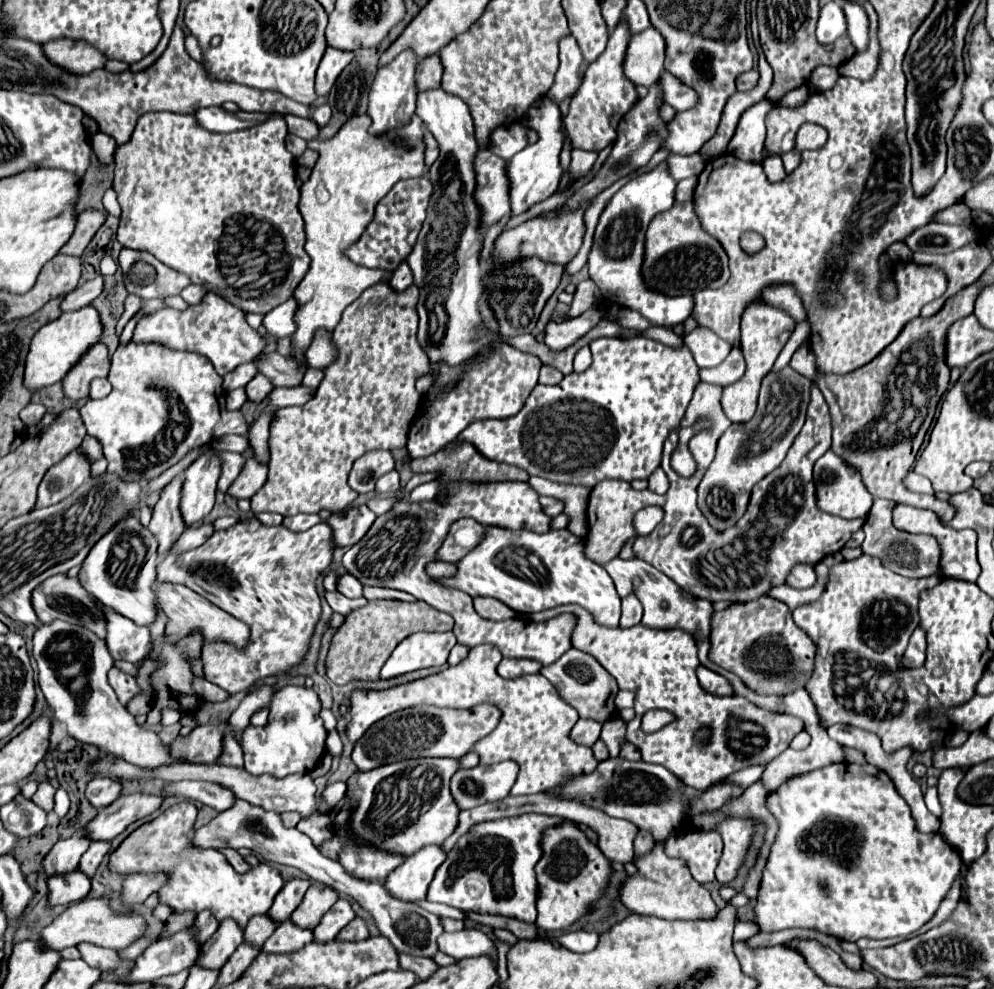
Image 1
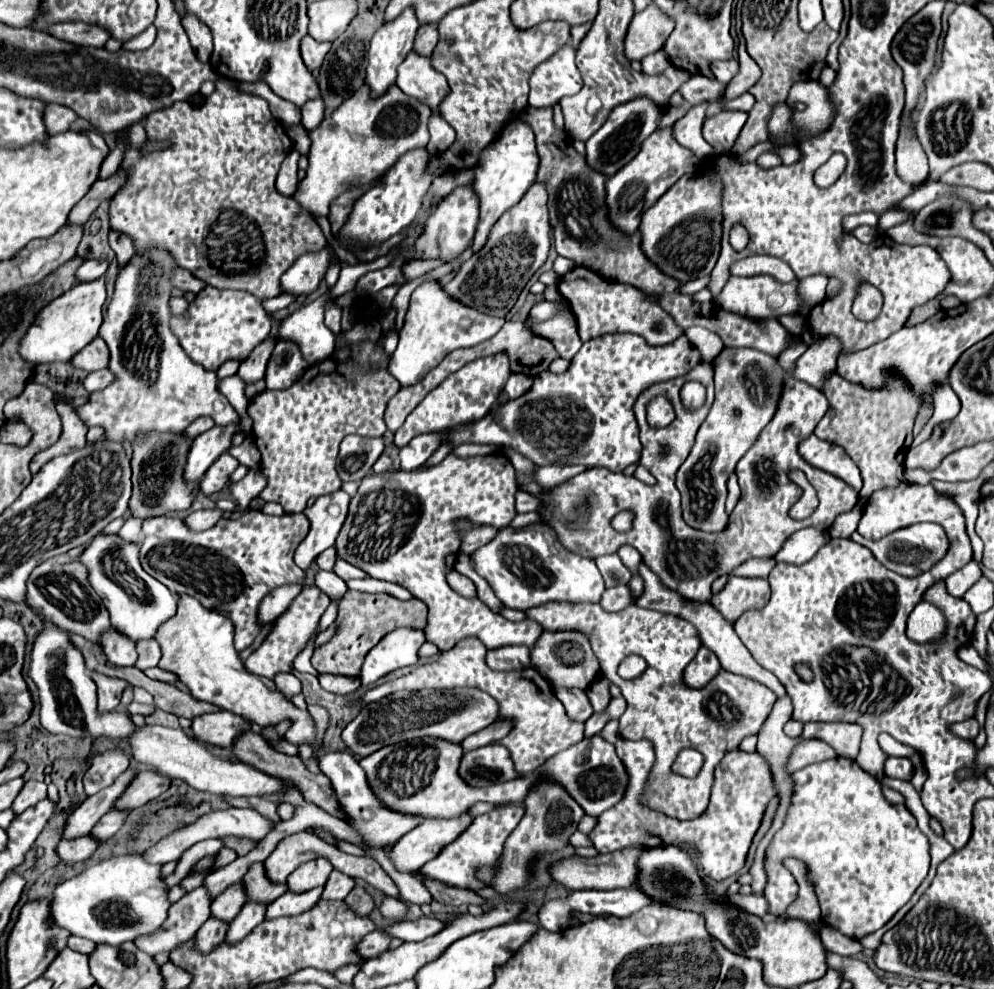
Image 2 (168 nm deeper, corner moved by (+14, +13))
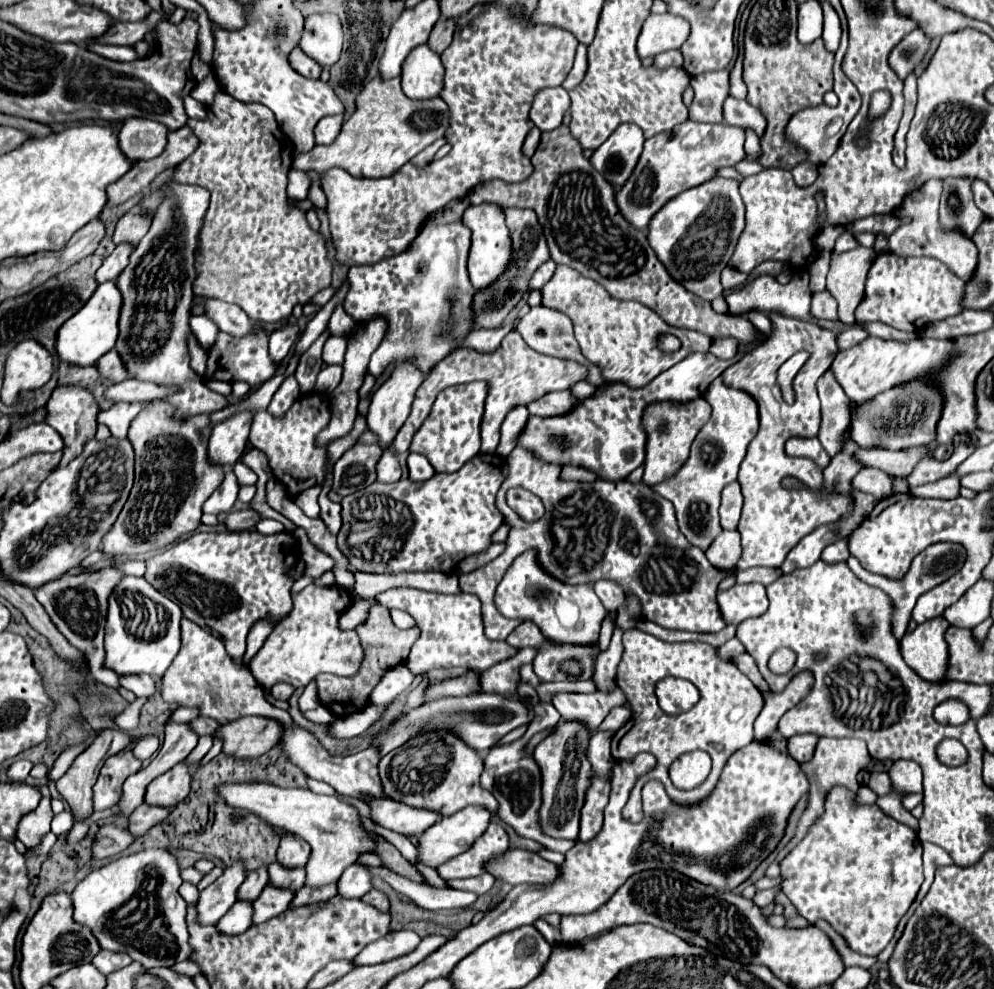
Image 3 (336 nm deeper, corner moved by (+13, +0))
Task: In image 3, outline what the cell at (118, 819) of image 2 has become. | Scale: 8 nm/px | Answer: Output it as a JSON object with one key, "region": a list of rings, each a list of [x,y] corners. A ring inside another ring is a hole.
{"region":[[[143,803],[143,807],[137,807],[131,815],[129,815],[129,823],[127,827],[131,827],[131,833],[135,837],[145,835],[153,825],[161,823],[163,819],[167,819],[171,813],[171,807],[153,807]]]}

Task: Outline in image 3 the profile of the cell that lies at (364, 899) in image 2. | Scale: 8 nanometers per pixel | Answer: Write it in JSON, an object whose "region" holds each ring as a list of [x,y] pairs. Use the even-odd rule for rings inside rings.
{"region":[[[371,889],[367,895],[363,895],[365,903],[371,903],[373,907],[377,907],[379,911],[389,911],[389,899],[385,893],[381,893],[379,889]]]}

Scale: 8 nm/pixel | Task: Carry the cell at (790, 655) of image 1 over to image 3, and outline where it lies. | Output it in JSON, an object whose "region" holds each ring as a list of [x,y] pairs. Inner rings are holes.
{"region":[[[749,583],[749,585],[735,585],[731,589],[717,593],[717,603],[721,607],[725,623],[739,625],[749,617],[759,617],[767,611],[767,595],[765,585]]]}

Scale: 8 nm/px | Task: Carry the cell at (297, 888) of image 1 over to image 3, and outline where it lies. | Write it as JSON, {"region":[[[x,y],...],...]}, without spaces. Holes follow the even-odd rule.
{"region":[[[285,835],[281,839],[277,861],[285,867],[303,867],[311,855],[311,847],[297,835]]]}

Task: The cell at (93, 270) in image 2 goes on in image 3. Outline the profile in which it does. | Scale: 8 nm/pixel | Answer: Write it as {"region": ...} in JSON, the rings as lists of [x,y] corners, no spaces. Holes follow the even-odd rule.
{"region":[[[121,243],[115,247],[115,251],[103,261],[103,265],[97,269],[97,283],[105,283],[105,281],[115,281],[119,277],[119,273],[127,267],[129,263],[129,255],[133,251],[131,243]]]}

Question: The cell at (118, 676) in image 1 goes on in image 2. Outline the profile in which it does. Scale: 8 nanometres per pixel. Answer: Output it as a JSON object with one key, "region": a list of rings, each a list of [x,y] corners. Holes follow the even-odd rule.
{"region":[[[100,672],[90,674],[98,686],[98,704],[100,710],[114,710],[120,704],[120,696],[124,692],[124,688],[132,686],[130,682],[122,680],[122,678],[112,678]]]}

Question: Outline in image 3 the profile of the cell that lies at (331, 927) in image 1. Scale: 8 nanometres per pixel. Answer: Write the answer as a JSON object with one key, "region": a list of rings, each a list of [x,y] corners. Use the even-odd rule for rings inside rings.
{"region":[[[355,863],[355,865],[347,867],[347,871],[343,871],[337,885],[339,885],[339,893],[347,899],[361,899],[367,891],[373,889],[371,873],[361,863]]]}

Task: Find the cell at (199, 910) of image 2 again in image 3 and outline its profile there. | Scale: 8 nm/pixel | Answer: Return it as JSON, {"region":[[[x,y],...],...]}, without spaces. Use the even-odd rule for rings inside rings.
{"region":[[[243,861],[225,867],[223,875],[199,895],[199,903],[197,903],[199,923],[207,923],[207,925],[217,923],[237,901],[237,889],[245,879],[247,879],[247,869]]]}

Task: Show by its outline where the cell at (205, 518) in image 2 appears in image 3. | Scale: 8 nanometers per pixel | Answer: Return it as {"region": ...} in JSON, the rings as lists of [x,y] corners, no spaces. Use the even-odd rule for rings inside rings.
{"region":[[[245,509],[237,513],[229,513],[225,525],[229,531],[243,531],[243,529],[253,529],[259,521],[261,521],[261,515],[257,511]]]}

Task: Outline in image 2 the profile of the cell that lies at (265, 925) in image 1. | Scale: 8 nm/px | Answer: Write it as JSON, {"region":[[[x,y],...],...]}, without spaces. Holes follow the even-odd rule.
{"region":[[[262,862],[252,864],[246,872],[248,874],[244,874],[240,882],[244,886],[248,900],[260,902],[260,904],[272,904],[272,900],[276,900],[278,896],[282,896],[286,892],[286,884],[272,884],[266,880]]]}

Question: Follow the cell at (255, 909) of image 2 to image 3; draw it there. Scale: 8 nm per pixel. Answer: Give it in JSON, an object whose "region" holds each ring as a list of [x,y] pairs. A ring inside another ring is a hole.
{"region":[[[267,885],[263,889],[263,893],[259,895],[259,899],[253,903],[255,907],[255,919],[253,919],[253,925],[257,923],[263,923],[267,919],[271,919],[273,915],[279,915],[283,913],[291,899],[295,897],[295,891],[289,889],[289,887],[275,887],[275,885]]]}

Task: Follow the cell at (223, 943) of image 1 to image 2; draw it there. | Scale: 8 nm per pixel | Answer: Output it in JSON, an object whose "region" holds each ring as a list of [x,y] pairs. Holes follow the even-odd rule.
{"region":[[[234,884],[234,886],[228,886],[218,898],[212,900],[210,910],[214,918],[220,918],[222,922],[232,922],[238,916],[244,902],[246,902],[246,894],[242,884]]]}

